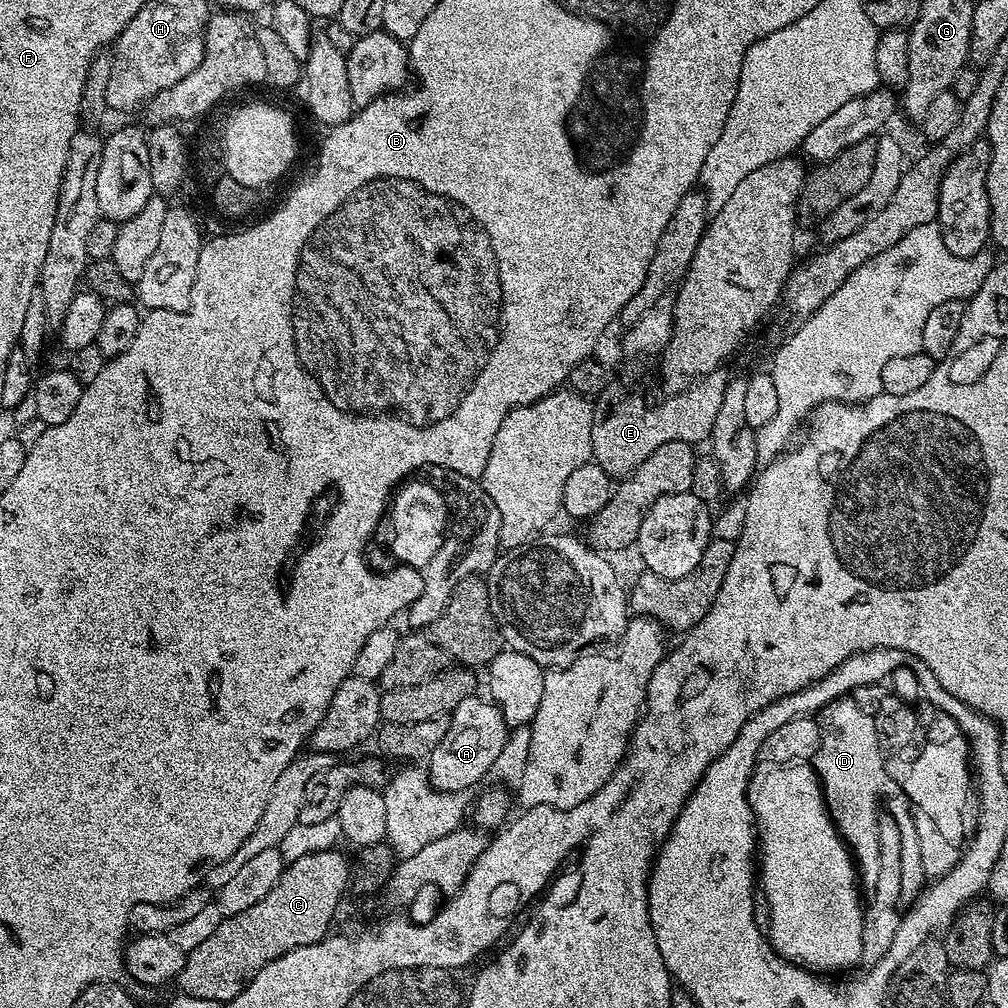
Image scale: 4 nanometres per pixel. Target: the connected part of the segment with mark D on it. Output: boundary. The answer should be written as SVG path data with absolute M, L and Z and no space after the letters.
M847 696L832 700L821 709L818 718L823 734L812 766L824 789L824 803L828 805L832 823L848 845L863 883L865 880L865 885L870 886L876 881L880 869L878 830L882 816L876 811L880 808L880 795L888 784L888 770L882 766L880 758L875 717Z

